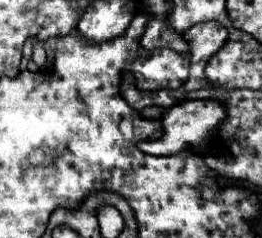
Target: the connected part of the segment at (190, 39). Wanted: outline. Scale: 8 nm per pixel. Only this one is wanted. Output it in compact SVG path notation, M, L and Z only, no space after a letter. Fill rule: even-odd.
M194 25L184 31L182 37L191 50L190 76L200 79L203 87L208 87L209 81L204 74L204 66L211 55L216 53L216 49L220 49L226 41L226 29L220 25Z

